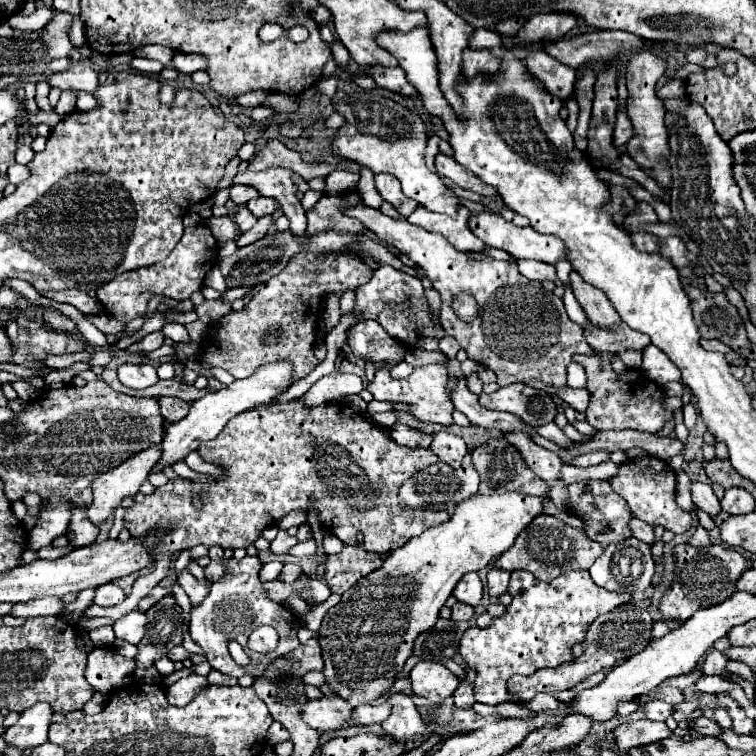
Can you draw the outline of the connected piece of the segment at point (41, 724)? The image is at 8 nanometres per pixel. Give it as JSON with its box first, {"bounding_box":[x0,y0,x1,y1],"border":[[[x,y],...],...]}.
{"bounding_box":[4,702,52,750],"border":[[[36,702],[30,710],[24,710],[14,726],[4,732],[4,740],[22,750],[40,746],[48,740],[48,726],[52,722],[52,708],[48,702]]]}

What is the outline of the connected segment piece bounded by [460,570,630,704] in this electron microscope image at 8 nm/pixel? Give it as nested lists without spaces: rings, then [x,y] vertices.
[[[514,570],[508,586],[512,604],[502,618],[496,618],[488,628],[468,628],[460,640],[460,654],[468,668],[476,670],[474,698],[484,704],[502,704],[512,700],[502,696],[506,682],[514,674],[530,676],[538,668],[556,668],[572,662],[572,644],[582,642],[588,626],[598,614],[604,614],[630,600],[628,594],[608,592],[596,586],[588,570],[570,570],[550,582],[534,578],[526,570]]]

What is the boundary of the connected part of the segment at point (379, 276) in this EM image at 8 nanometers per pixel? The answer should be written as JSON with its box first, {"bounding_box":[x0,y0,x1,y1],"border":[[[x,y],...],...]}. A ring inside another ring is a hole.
{"bounding_box":[356,266,444,350],"border":[[[380,266],[370,282],[356,288],[356,312],[360,314],[358,318],[376,320],[392,338],[404,342],[410,348],[438,350],[438,340],[444,336],[444,330],[432,322],[422,282],[416,276],[392,266]]]}

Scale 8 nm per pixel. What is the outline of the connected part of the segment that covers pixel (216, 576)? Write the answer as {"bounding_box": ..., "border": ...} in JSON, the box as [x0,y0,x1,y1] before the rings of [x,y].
{"bounding_box":[204,554,232,582],"border":[[[224,554],[224,558],[220,560],[220,562],[210,562],[206,568],[204,568],[204,572],[206,572],[206,578],[210,580],[210,582],[216,582],[216,580],[220,580],[222,576],[224,576],[224,568],[226,568],[226,562],[228,562],[228,558],[230,558],[232,554]]]}

